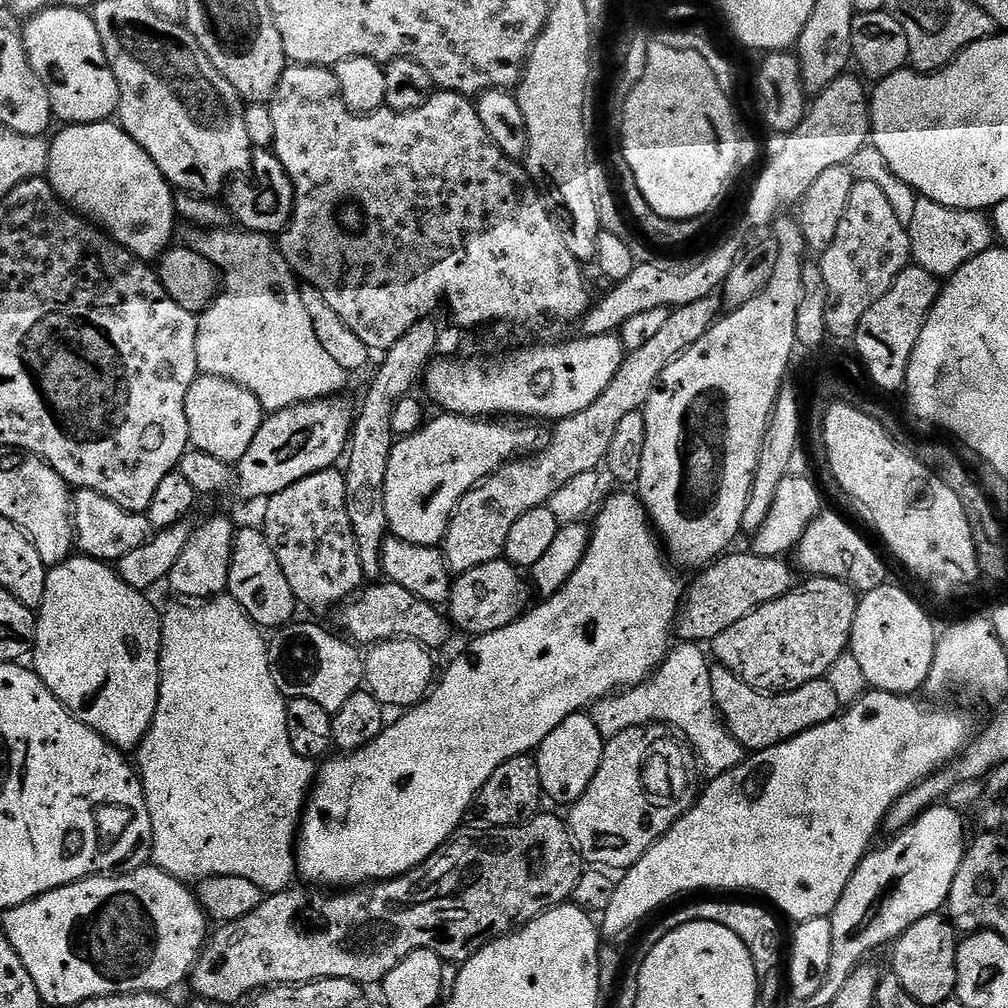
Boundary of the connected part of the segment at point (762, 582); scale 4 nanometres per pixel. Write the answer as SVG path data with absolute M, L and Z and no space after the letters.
M725 554L715 562L709 563L703 569L704 572L692 584L692 593L687 593L686 599L682 604L682 611L678 616L678 636L680 632L680 640L684 642L710 642L718 634L722 634L722 630L730 630L730 626L734 626L734 622L742 622L742 618L746 618L752 612L758 610L767 604L773 604L776 600L781 600L793 591L792 572L794 568L791 563L783 564L783 559L772 559L770 557L758 557L753 554L746 556L732 556L733 554Z

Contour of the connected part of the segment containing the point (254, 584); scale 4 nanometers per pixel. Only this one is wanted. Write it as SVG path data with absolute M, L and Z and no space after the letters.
M259 527L244 528L241 532L239 529L235 533L228 592L240 603L248 619L261 630L279 630L293 623L295 616L292 615L298 609L294 590L290 590L290 582L286 582L286 574L282 574L282 566L278 566L278 558Z

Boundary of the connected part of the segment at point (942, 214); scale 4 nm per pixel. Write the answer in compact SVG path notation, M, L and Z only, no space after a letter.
M920 198L914 218L907 228L912 251L911 263L937 278L952 276L978 253L986 252L995 243L995 229L983 211L962 211L942 207L938 202Z

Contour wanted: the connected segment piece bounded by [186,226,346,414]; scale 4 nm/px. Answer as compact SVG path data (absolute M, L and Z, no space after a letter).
M221 226L211 230L194 230L186 240L187 247L212 264L222 277L224 293L217 295L212 303L199 313L194 339L196 342L196 367L205 376L216 376L219 380L229 380L231 384L242 386L254 398L258 398L261 409L271 414L286 410L294 404L309 400L326 400L335 397L335 392L344 388L346 369L338 366L334 358L318 342L314 334L314 322L302 302L300 284L292 267L286 262L279 247L272 244L267 235L247 230L227 232Z

